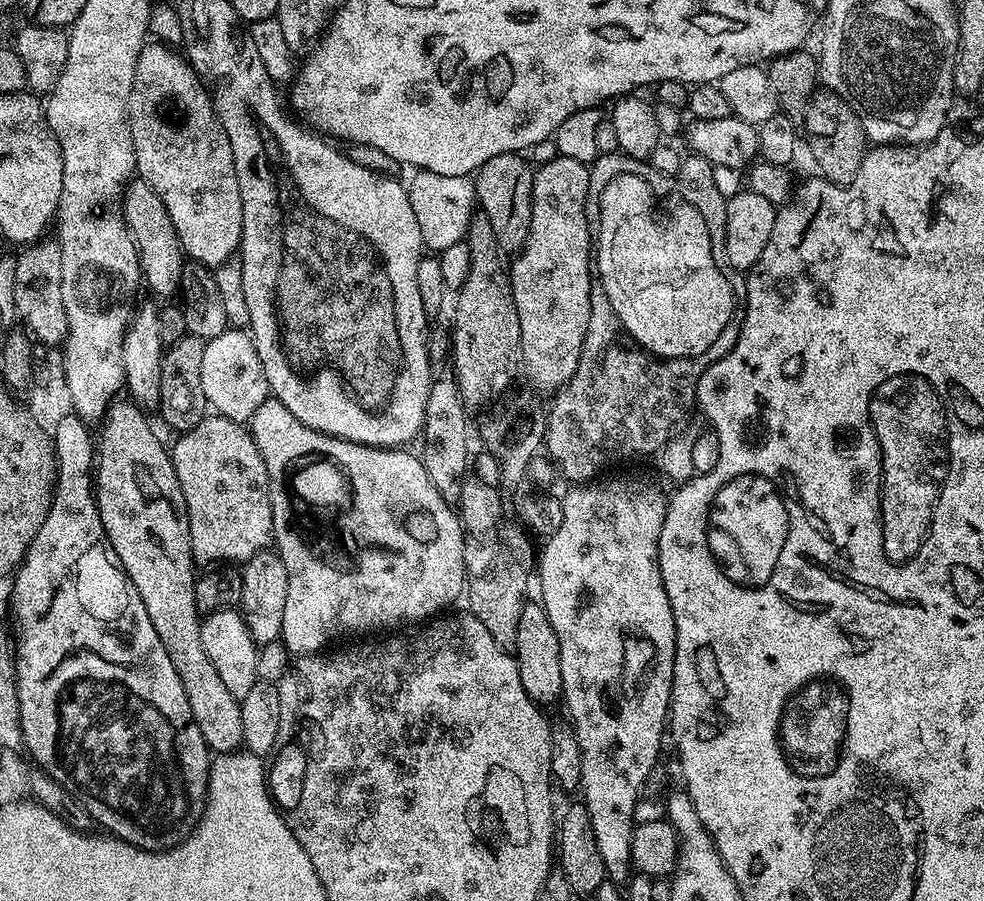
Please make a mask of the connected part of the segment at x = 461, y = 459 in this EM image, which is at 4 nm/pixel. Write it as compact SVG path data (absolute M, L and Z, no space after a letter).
M448 374L442 378L437 377L427 394L427 404L424 407L424 426L422 437L424 436L424 450L420 452L424 469L430 475L430 480L434 482L435 488L443 496L443 500L450 505L457 505L460 500L462 485L467 477L466 468L470 466L470 456L468 460L468 420L466 418L468 408L461 398L460 388L453 375Z

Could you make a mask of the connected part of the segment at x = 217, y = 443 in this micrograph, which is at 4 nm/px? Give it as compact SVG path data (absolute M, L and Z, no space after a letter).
M208 414L189 432L179 433L175 438L176 445L171 445L170 455L178 474L178 486L182 486L182 494L186 498L193 561L197 565L220 566L223 560L243 562L265 551L274 540L272 503L268 493L266 462L260 457L251 431L238 421L219 414Z

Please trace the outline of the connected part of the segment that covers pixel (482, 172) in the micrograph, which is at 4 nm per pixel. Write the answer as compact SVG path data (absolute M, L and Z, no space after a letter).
M514 152L498 154L498 158L490 158L490 162L483 164L474 173L479 211L486 218L490 218L490 226L494 226L494 238L505 253L519 252L530 234L533 175L533 165L523 155Z

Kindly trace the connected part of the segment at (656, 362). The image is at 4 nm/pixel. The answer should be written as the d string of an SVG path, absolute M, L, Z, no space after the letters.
M593 283L590 290L590 322L581 348L580 361L568 383L555 393L556 401L553 402L552 409L547 409L546 412L546 452L562 476L572 480L568 482L591 482L603 473L600 471L611 460L659 453L673 433L681 427L679 424L687 418L688 411L697 407L696 391L702 374L711 364L734 350L743 318L744 308L738 306L725 329L704 353L692 358L659 359L646 352L626 331L614 306L610 306L610 298L606 298L606 290L600 283Z

